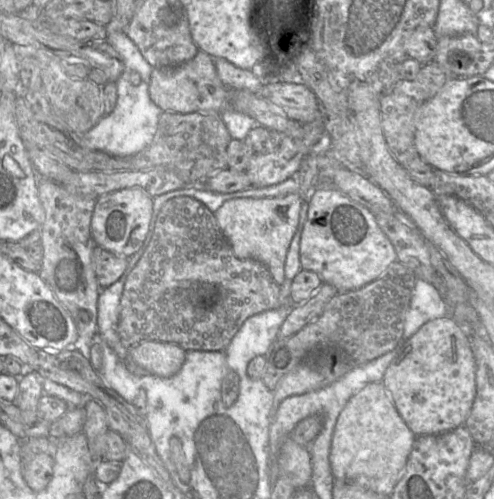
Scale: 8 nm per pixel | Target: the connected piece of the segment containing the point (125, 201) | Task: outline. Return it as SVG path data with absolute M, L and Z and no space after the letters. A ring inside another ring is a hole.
M138 187L121 189L97 198L91 220L92 237L96 245L118 256L129 258L134 255L147 237L153 199Z

